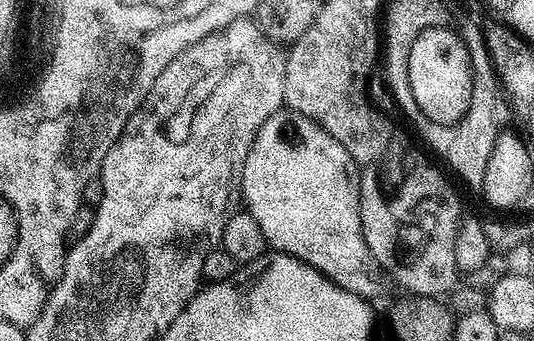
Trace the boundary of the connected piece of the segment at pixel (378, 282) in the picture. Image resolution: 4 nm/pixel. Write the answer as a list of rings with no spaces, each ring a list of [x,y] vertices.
[[[281,111],[275,113],[270,119],[266,119],[266,123],[262,123],[262,127],[250,147],[250,155],[246,155],[246,163],[242,171],[242,201],[246,206],[246,212],[254,215],[254,219],[258,219],[258,227],[262,227],[262,235],[266,235],[269,246],[275,252],[285,253],[291,257],[296,257],[300,261],[305,261],[310,267],[317,269],[322,276],[330,278],[338,287],[342,287],[359,297],[373,299],[372,297],[378,296],[383,291],[386,274],[384,268],[378,263],[378,259],[370,251],[370,247],[362,235],[360,174],[361,170],[358,168],[356,162],[352,160],[352,156],[346,151],[346,147],[342,147],[342,143],[338,143],[338,139],[334,139],[329,135],[321,125],[314,123],[310,119],[306,119],[301,113]]]

